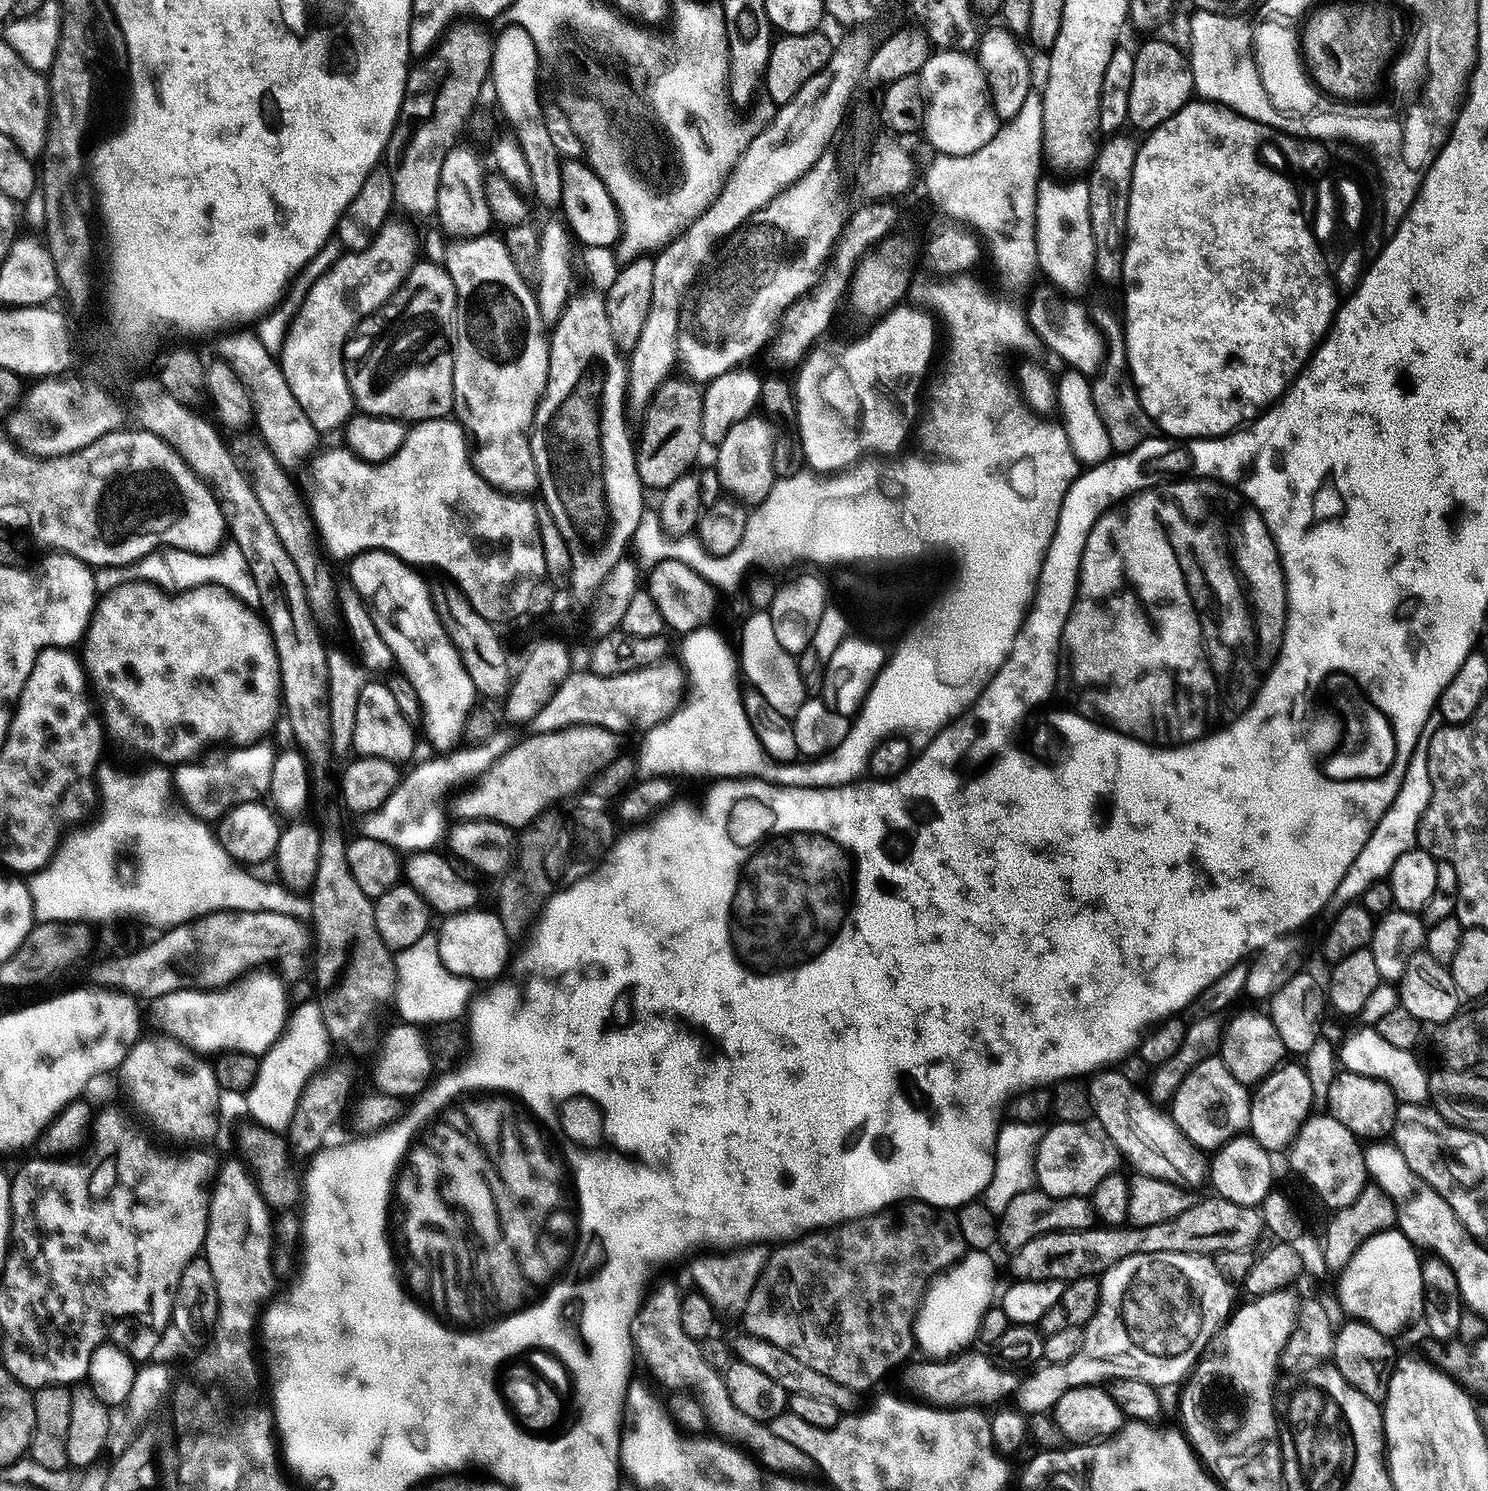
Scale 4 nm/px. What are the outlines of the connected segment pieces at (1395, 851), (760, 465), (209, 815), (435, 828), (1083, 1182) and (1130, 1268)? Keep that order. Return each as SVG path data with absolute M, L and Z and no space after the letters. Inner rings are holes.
M1427 739L1417 741L1414 751L1411 754L1411 760L1407 764L1406 774L1399 784L1398 794L1395 795L1391 806L1384 811L1382 818L1372 828L1371 836L1362 846L1354 862L1347 868L1338 888L1331 894L1324 907L1323 913L1327 917L1333 917L1345 908L1348 904L1357 901L1365 888L1372 885L1374 881L1382 880L1387 877L1394 862L1402 854L1409 852L1417 845L1417 826L1420 824L1421 816L1425 813L1426 806L1432 797L1433 788L1430 782L1429 764L1428 764L1428 742Z
M753 414L742 418L742 422L737 422L730 426L726 438L715 449L716 461L714 467L720 487L729 497L735 498L745 505L755 506L761 504L770 494L770 490L776 485L778 477L774 470L773 445L777 439L776 428L761 414Z
M266 743L232 746L225 756L217 760L201 759L199 762L175 765L174 788L188 811L205 822L216 822L234 806L250 804L267 797L277 749Z
M497 730L481 744L460 746L453 751L433 755L433 760L424 760L421 764L413 763L413 768L401 775L400 784L392 791L390 798L386 798L380 808L365 812L359 817L359 835L386 842L401 854L435 849L436 843L445 839L450 828L444 799L459 784L468 786L479 780L485 770L494 766L494 762L498 762L498 758L508 752L513 743L514 737L510 733Z
M1092 1118L1082 1122L1056 1122L1045 1127L1044 1136L1036 1147L1036 1184L1041 1192L1066 1198L1067 1196L1091 1197L1098 1182L1117 1171L1122 1157L1114 1146L1110 1134Z
M1186 1252L1130 1254L1130 1258L1122 1258L1122 1262L1107 1268L1099 1281L1101 1298L1098 1310L1084 1328L1084 1339L1088 1342L1088 1348L1082 1350L1088 1360L1080 1364L1080 1372L1088 1368L1084 1376L1088 1376L1094 1386L1096 1376L1109 1376L1111 1381L1134 1378L1138 1382L1157 1386L1168 1383L1179 1385L1205 1355L1204 1347L1211 1342L1215 1332L1217 1335L1221 1331L1234 1308L1233 1285L1219 1272L1212 1256ZM1132 1280L1136 1284L1144 1284L1140 1292L1132 1292ZM1203 1288L1206 1295L1216 1299L1216 1308L1208 1305L1206 1297L1196 1297Z

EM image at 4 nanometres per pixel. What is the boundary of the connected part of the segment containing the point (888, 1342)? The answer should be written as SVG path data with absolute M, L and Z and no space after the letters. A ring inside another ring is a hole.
M909 1200L872 1216L860 1216L834 1228L797 1236L781 1243L775 1251L769 1255L754 1290L750 1290L750 1298L742 1310L743 1327L789 1351L794 1358L834 1382L863 1394L891 1368L898 1367L912 1348L914 1352L916 1316L925 1300L926 1289L933 1278L953 1264L959 1264L966 1245L955 1211Z

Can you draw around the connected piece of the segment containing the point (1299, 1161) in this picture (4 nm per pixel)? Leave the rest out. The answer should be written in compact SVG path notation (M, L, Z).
M1313 1114L1298 1130L1287 1149L1288 1164L1320 1195L1328 1210L1345 1208L1362 1194L1370 1177L1364 1161L1364 1148L1353 1132L1346 1130L1342 1122L1327 1114Z

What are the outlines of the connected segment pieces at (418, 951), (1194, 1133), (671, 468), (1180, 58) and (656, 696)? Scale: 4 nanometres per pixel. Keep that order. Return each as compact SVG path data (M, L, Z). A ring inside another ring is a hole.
M435 935L423 936L418 938L418 942L414 942L414 946L399 949L394 959L396 962L394 1008L400 1011L399 1019L403 1023L417 1026L425 1026L424 1024L443 1026L449 1022L459 1021L469 1011L474 999L473 981L464 976L455 976L453 972L446 970L438 954Z
M1219 1055L1206 1058L1182 1078L1182 1086L1170 1101L1170 1115L1178 1130L1200 1150L1217 1150L1243 1133L1250 1122L1252 1098L1249 1089L1225 1066Z
M671 376L664 380L644 410L642 432L638 434L636 465L645 489L663 491L689 471L698 452L703 449L701 389L685 377Z
M1148 38L1144 45L1134 52L1134 82L1130 82L1130 110L1128 111L1128 124L1131 127L1141 128L1141 133L1147 134L1153 128L1162 126L1162 122L1166 122L1166 118L1170 118L1174 114L1178 114L1178 110L1182 110L1182 106L1186 106L1188 101L1193 99L1196 87L1194 86L1194 74L1189 57L1186 55L1185 49L1179 48L1176 44L1171 44L1168 40L1152 40L1156 38Z
M661 662L650 668L634 670L630 674L599 676L591 670L573 670L554 690L550 702L542 706L530 720L533 733L557 732L573 728L576 724L609 727L613 732L623 733L623 728L633 724L647 730L661 724L671 712L675 712L684 696L684 670L679 663Z

